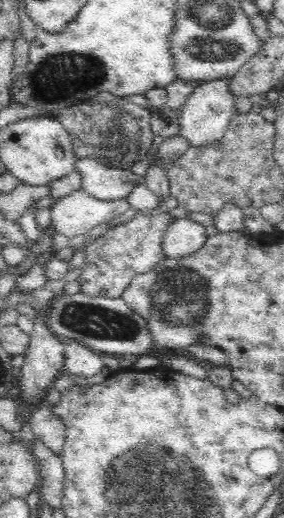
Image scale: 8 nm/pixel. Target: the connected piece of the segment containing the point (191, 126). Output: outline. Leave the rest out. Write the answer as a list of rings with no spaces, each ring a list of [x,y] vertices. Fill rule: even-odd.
[[[231,77],[215,79],[203,82],[199,87],[193,89],[179,111],[179,133],[178,135],[189,142],[189,146],[206,147],[219,142],[228,130],[230,121],[237,111],[235,108],[235,97],[229,89]]]

